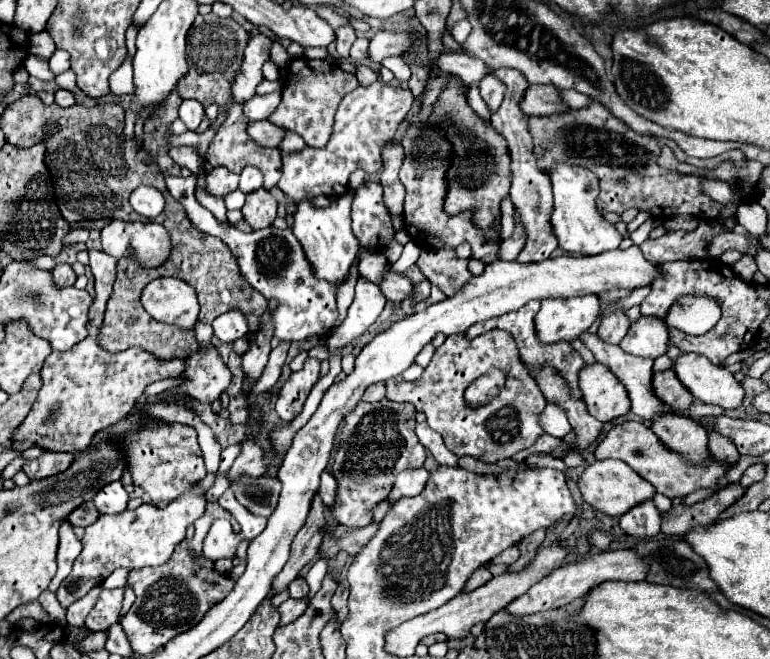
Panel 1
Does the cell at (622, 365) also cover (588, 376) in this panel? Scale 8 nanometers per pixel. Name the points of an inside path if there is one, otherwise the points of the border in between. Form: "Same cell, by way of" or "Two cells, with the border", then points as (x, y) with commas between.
Two cells, with the border (596, 362), (612, 369), (617, 379), (621, 381), (622, 386), (625, 386), (630, 399), (631, 410)

